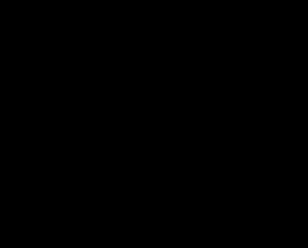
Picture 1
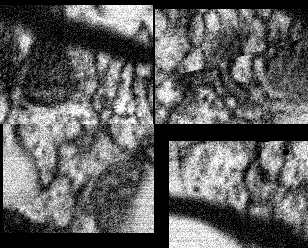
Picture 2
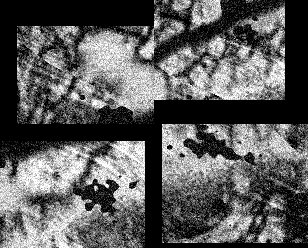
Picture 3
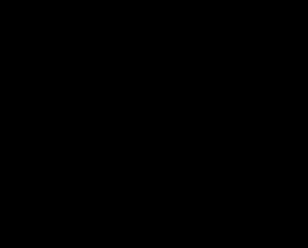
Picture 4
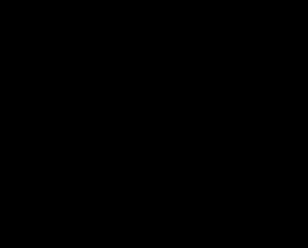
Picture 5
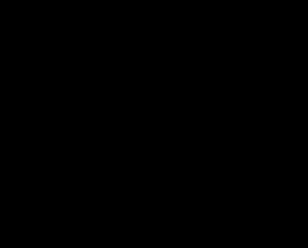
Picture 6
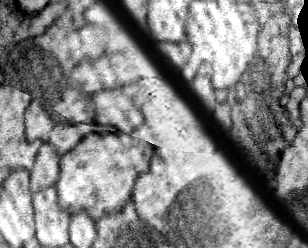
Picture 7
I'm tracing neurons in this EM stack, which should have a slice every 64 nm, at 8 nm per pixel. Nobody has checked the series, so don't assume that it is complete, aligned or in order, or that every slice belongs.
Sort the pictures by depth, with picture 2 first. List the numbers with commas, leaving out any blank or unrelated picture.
2, 3, 7

